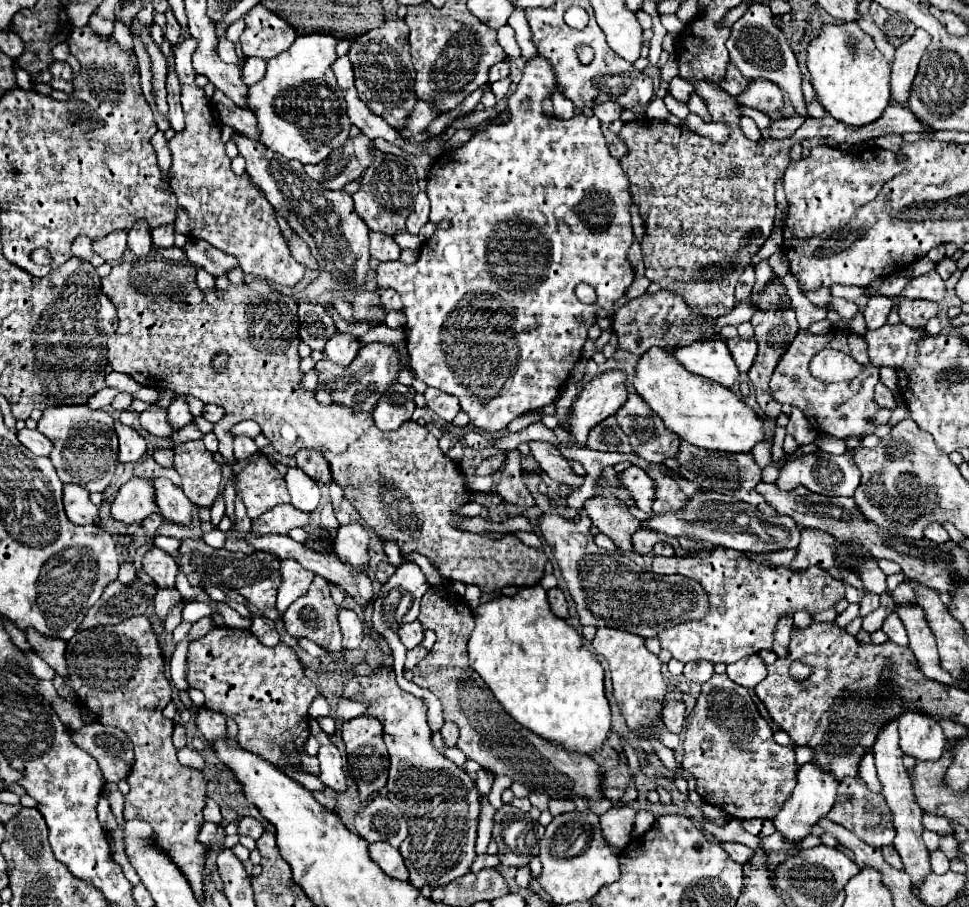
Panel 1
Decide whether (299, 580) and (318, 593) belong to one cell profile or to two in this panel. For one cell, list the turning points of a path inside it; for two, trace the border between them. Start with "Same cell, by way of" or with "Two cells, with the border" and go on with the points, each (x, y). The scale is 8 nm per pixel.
Two cells, with the border (283, 614), (294, 601), (297, 601), (308, 592), (309, 586), (317, 576)

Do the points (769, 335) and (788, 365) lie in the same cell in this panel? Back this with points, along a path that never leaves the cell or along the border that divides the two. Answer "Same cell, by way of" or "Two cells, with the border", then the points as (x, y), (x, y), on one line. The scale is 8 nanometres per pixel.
Two cells, with the border (781, 405), (771, 398), (769, 382), (780, 357), (790, 346), (796, 335)

